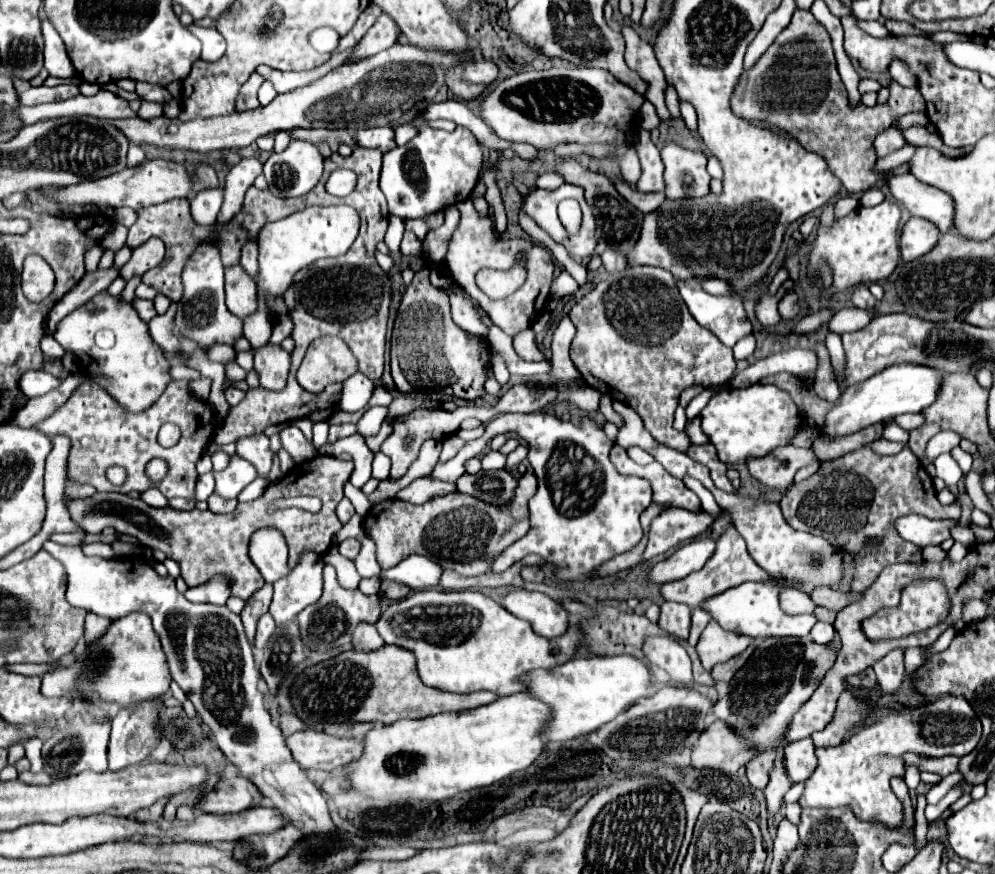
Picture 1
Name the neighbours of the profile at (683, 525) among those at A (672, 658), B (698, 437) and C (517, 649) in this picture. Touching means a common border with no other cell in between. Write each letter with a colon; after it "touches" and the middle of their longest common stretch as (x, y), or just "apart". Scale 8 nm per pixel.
A: apart
B: apart
C: apart

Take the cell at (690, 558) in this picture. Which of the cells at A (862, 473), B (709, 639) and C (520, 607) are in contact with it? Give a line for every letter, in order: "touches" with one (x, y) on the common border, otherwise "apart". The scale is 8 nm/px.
A: apart
B: apart
C: apart

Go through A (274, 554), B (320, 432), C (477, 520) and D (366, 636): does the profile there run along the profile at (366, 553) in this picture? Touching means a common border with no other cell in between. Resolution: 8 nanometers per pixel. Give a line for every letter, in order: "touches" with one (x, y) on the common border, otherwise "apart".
A: apart
B: apart
C: touches (374, 547)
D: apart

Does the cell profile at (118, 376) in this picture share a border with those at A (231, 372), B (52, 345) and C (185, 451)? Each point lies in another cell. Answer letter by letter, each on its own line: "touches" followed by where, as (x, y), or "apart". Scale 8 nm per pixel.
A: apart
B: touches (59, 343)
C: touches (119, 404)

